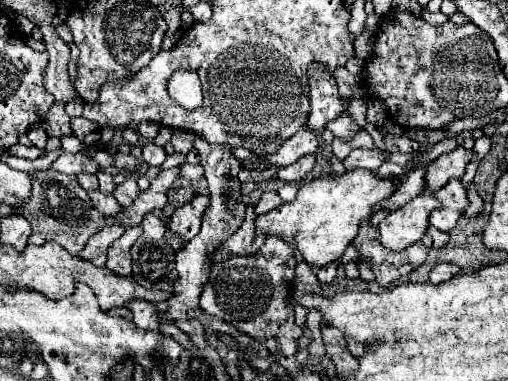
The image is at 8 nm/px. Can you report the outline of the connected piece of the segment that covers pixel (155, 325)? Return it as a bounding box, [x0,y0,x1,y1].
[128,300,160,330]

